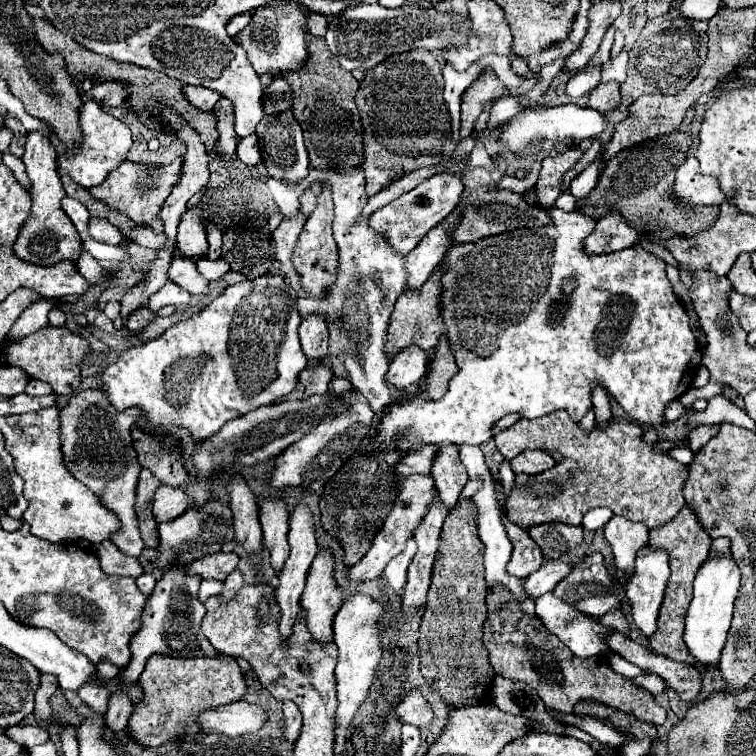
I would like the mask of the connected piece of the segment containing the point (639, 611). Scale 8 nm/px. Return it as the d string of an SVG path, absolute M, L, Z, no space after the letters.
M642 549L636 555L636 575L626 585L626 597L632 607L632 619L644 637L656 631L658 609L670 575L666 551Z

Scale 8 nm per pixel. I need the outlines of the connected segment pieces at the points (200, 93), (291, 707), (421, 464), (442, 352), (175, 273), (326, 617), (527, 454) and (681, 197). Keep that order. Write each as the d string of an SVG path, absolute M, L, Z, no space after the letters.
M184 85L184 97L188 99L188 103L192 103L194 107L200 107L200 111L212 111L214 105L218 103L220 95L212 89L206 87L194 87L194 85Z
M282 701L282 703L284 703L284 719L286 719L284 735L288 741L296 741L302 727L302 713L294 701Z
M424 445L418 451L408 453L398 465L396 465L396 473L398 475L412 475L412 473L430 473L432 469L432 461L436 459L440 447L436 445Z
M444 335L444 337L440 337L440 343L436 345L436 349L432 353L432 361L428 365L428 387L426 387L428 397L442 399L448 391L448 383L450 383L452 375L456 375L456 373L458 373L458 365L452 355L450 341Z
M174 257L168 277L170 277L170 281L178 283L180 287L190 291L192 295L206 295L210 291L210 283L198 273L196 263L192 259Z
M320 549L312 561L300 603L308 611L308 629L318 641L332 639L332 619L342 603L342 589L334 579L334 553Z
M522 451L514 459L510 459L514 473L526 473L526 475L538 475L554 467L554 459L544 451Z
M688 157L684 165L676 171L676 181L672 187L672 199L676 203L698 207L698 205L718 205L724 201L724 193L716 187L716 181L696 175L698 163L694 157Z

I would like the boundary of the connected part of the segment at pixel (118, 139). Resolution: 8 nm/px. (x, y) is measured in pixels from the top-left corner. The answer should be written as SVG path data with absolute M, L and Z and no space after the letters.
M88 99L80 107L80 129L82 129L80 145L74 151L68 149L64 155L60 155L58 165L68 177L72 175L72 181L88 189L102 183L110 171L114 171L116 167L120 167L120 163L126 161L126 155L132 147L132 135L122 121L102 111L94 99Z

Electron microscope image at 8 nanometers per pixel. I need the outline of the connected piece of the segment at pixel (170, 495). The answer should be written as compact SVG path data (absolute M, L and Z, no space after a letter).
M162 485L162 487L158 487L158 491L154 495L154 507L152 507L154 519L158 523L172 521L178 515L182 515L188 509L188 505L190 505L190 499L184 493L184 489L174 489L174 487Z

